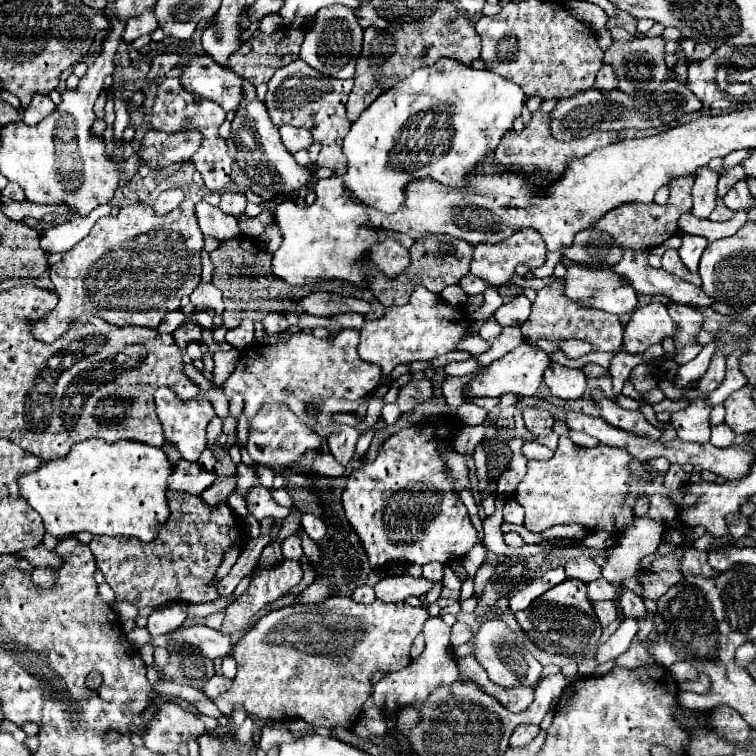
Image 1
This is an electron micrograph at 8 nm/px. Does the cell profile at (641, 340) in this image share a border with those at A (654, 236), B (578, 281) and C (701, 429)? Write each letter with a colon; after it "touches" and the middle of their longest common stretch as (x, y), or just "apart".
A: apart
B: touches (631, 314)
C: apart

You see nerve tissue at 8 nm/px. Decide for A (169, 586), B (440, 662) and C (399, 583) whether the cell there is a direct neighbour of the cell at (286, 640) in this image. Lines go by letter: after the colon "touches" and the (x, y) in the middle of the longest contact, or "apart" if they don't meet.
A: apart
B: touches (401, 668)
C: touches (388, 602)

